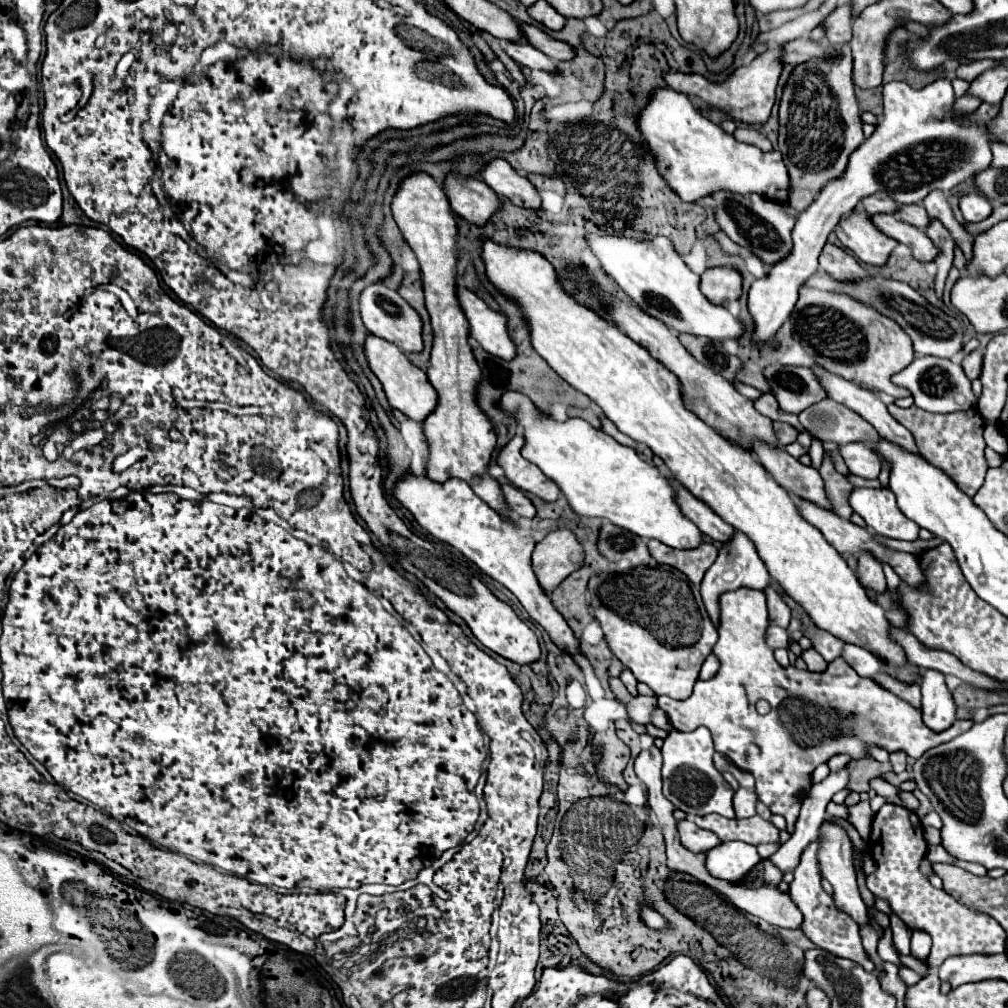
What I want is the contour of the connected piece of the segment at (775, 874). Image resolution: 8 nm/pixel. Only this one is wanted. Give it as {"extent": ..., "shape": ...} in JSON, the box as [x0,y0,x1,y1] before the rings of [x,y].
{"extent":[764,860,782,884],"shape":[[[768,860],[764,862],[764,880],[766,884],[778,884],[782,880],[782,872],[776,866],[772,866]]]}

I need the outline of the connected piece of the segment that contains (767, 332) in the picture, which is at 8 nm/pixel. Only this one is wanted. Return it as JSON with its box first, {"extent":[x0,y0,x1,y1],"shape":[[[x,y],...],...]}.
{"extent":[748,76,994,344],"shape":[[[948,76],[934,80],[922,90],[912,90],[906,82],[884,84],[882,122],[876,126],[874,134],[850,154],[844,174],[826,182],[814,202],[796,218],[790,254],[772,264],[768,274],[754,280],[750,286],[748,312],[754,320],[754,342],[766,344],[776,338],[798,300],[798,288],[818,270],[818,254],[828,234],[864,196],[884,190],[900,204],[916,204],[924,200],[928,192],[948,192],[990,166],[992,154],[988,142],[994,140],[994,136],[988,130],[980,130],[976,124],[960,126],[954,120],[952,102],[954,92]]]}

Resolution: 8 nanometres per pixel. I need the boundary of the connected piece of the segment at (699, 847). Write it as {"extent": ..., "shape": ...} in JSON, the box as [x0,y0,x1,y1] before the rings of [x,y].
{"extent":[678,820,718,852],"shape":[[[680,820],[678,822],[678,834],[682,840],[682,846],[688,848],[690,852],[708,852],[710,848],[718,846],[718,838],[716,834],[710,834],[708,830],[698,828],[694,822],[690,820]]]}

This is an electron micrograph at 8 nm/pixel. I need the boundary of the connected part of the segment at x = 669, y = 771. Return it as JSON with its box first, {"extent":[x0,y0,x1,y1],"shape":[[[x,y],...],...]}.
{"extent":[662,728,734,818],"shape":[[[696,728],[694,732],[688,732],[688,734],[670,730],[670,734],[666,736],[664,746],[662,746],[664,796],[678,810],[684,810],[686,814],[704,816],[704,814],[716,812],[720,816],[734,818],[734,808],[732,808],[734,790],[722,778],[722,774],[714,768],[712,754],[714,754],[714,744],[712,744],[712,736],[706,728]]]}

